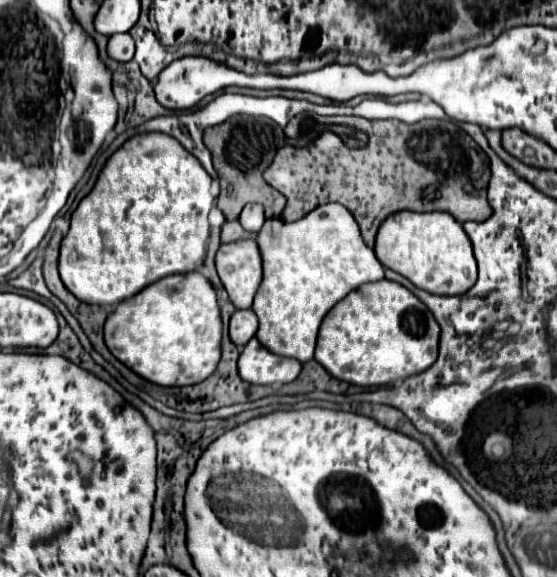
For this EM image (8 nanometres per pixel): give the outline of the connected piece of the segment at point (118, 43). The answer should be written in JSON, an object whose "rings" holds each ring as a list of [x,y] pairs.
{"rings":[[[120,33],[120,35],[110,37],[108,57],[118,63],[126,63],[134,57],[134,39],[130,37],[130,33]]]}

